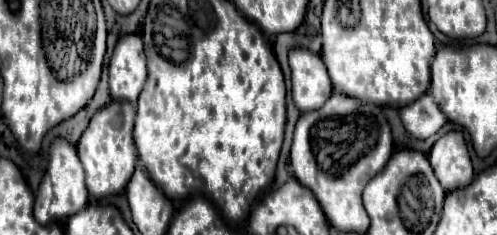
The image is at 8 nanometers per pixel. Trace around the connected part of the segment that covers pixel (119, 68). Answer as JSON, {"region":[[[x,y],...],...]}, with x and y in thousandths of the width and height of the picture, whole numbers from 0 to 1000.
{"region":[[[254,145],[237,170],[221,255],[221,409],[225,426],[274,443],[290,349],[294,238],[286,162],[278,145]]]}

